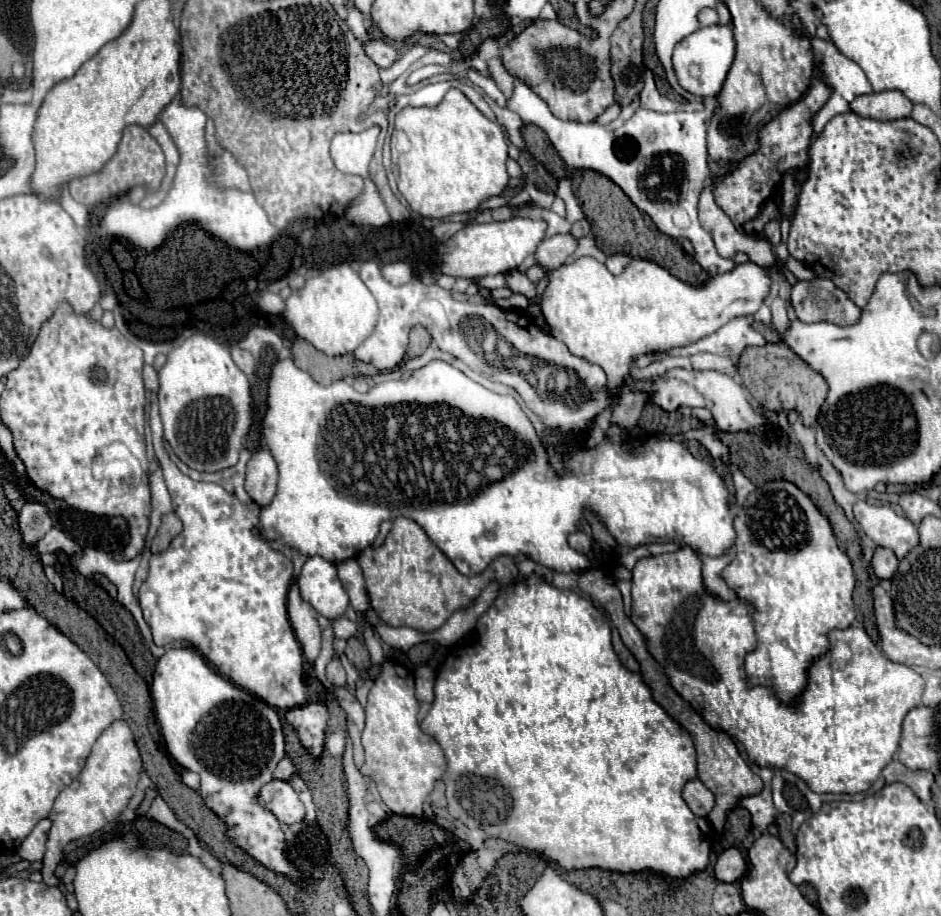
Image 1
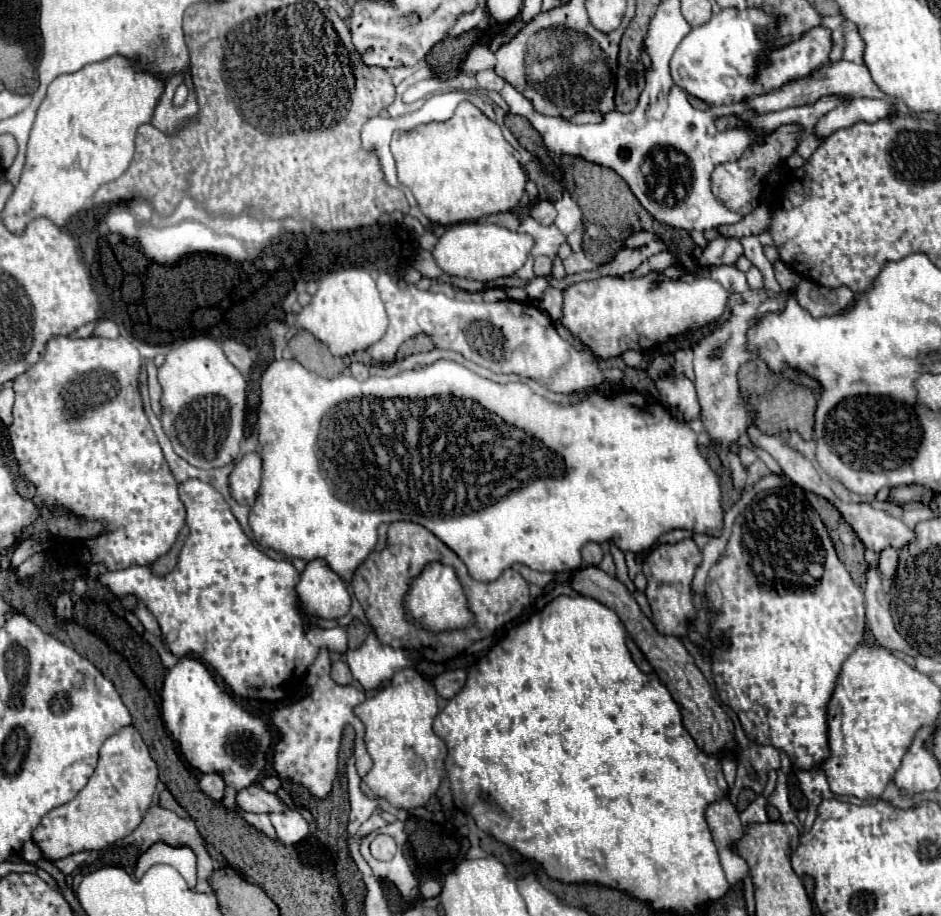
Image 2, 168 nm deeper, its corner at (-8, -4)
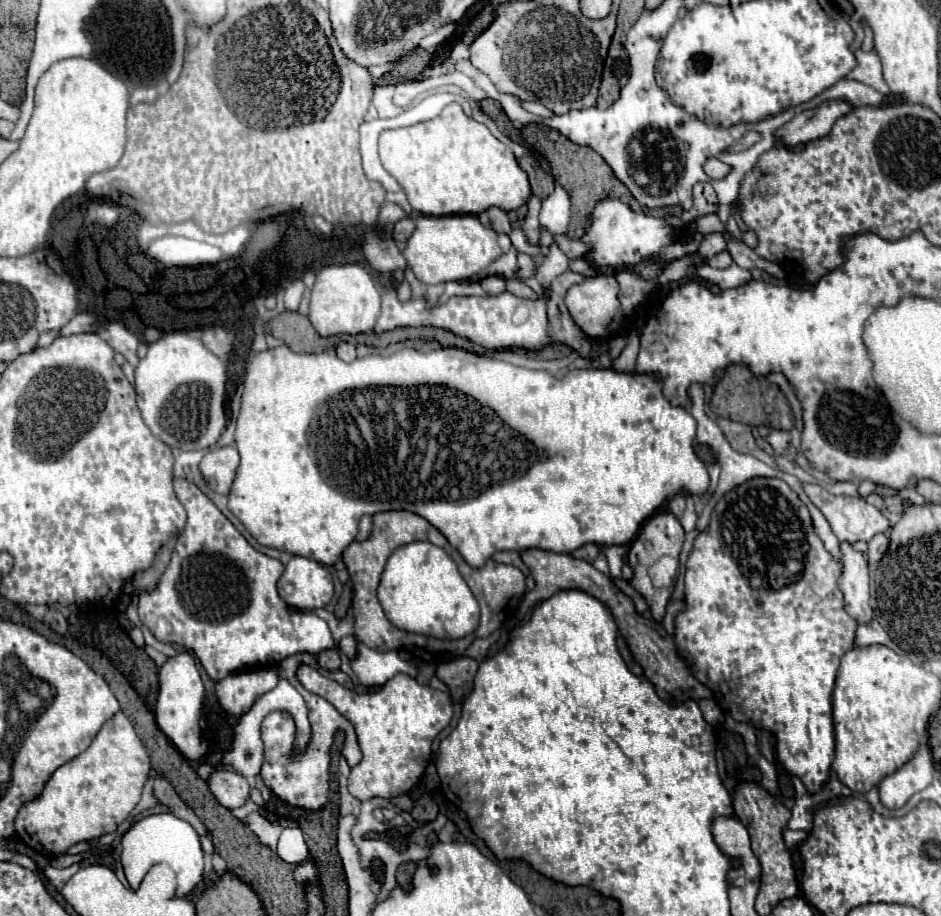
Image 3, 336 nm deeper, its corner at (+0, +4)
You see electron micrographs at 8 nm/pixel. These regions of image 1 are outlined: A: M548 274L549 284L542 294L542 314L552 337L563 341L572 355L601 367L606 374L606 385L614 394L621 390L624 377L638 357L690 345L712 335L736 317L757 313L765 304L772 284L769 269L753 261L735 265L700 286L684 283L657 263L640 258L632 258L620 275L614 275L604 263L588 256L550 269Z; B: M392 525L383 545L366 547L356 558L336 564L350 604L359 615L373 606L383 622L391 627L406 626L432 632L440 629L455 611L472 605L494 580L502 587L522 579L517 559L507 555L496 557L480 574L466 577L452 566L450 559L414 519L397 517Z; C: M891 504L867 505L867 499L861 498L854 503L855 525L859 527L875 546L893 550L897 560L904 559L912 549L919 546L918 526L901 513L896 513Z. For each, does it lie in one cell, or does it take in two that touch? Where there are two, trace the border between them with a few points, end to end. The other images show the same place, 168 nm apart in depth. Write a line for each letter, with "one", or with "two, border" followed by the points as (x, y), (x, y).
A: one
B: two, border (356, 558), (356, 563), (362, 570), (365, 591), (370, 605)
C: one

